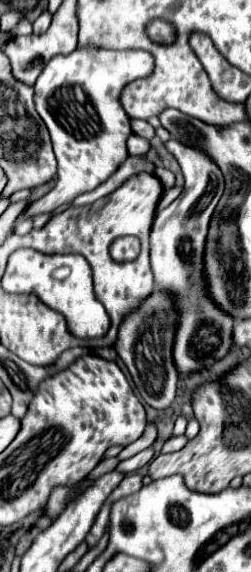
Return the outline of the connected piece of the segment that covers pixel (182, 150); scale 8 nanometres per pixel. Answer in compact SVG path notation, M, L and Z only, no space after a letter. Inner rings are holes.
M169 140L167 150L179 160L185 188L165 210L157 212L151 226L151 268L155 274L155 284L161 290L173 294L179 308L179 328L175 336L175 366L181 376L189 376L191 372L203 370L213 362L221 360L231 348L231 330L233 318L221 312L205 294L205 278L203 278L203 248L207 226L211 214L225 190L223 172L219 166L203 152L201 148L191 148L187 144L179 144L179 140Z

